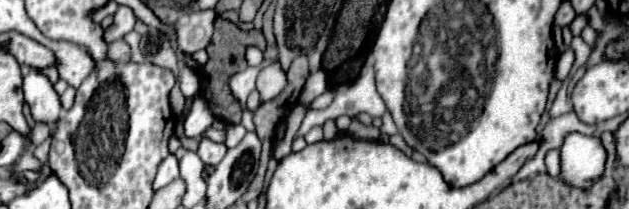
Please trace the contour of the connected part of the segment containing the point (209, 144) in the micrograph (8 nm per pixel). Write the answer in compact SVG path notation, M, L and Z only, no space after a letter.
M201 139L201 141L199 141L197 155L201 157L201 161L203 161L205 165L215 167L215 165L225 157L225 153L227 153L225 143L213 143L213 141L209 141L209 139Z

